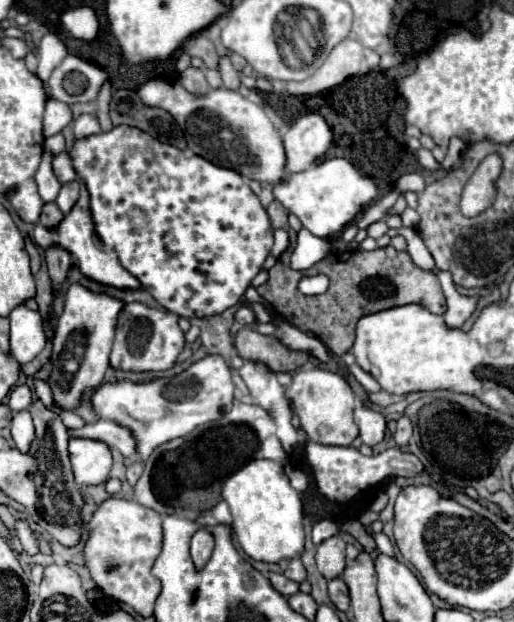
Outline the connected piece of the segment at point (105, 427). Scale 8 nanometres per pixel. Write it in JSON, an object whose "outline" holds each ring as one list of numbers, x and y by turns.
{"outline":[[96,420,96,422,88,422,84,424,82,428,68,428,68,438,90,438,90,440,98,440,98,442,104,442,108,448,116,448,122,452,122,456,130,458,134,456,136,452,136,446,134,446,134,438,132,434,110,422,110,420]]}

